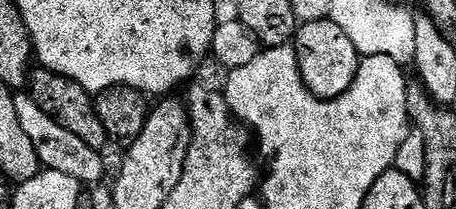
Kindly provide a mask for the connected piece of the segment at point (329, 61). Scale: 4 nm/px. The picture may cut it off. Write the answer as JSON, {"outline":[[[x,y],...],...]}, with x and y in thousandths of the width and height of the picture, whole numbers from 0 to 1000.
{"outline":[[[704,86],[691,105],[667,105],[656,120],[640,215],[654,273],[654,321],[662,392],[693,469],[721,478],[743,469],[781,383],[789,263],[781,211],[763,191],[754,134],[724,86]]]}

